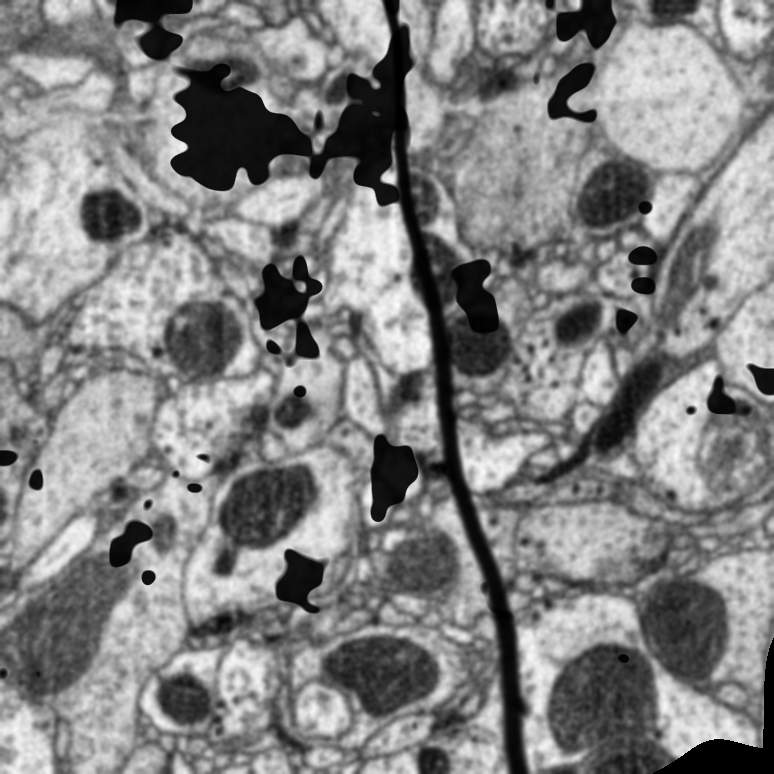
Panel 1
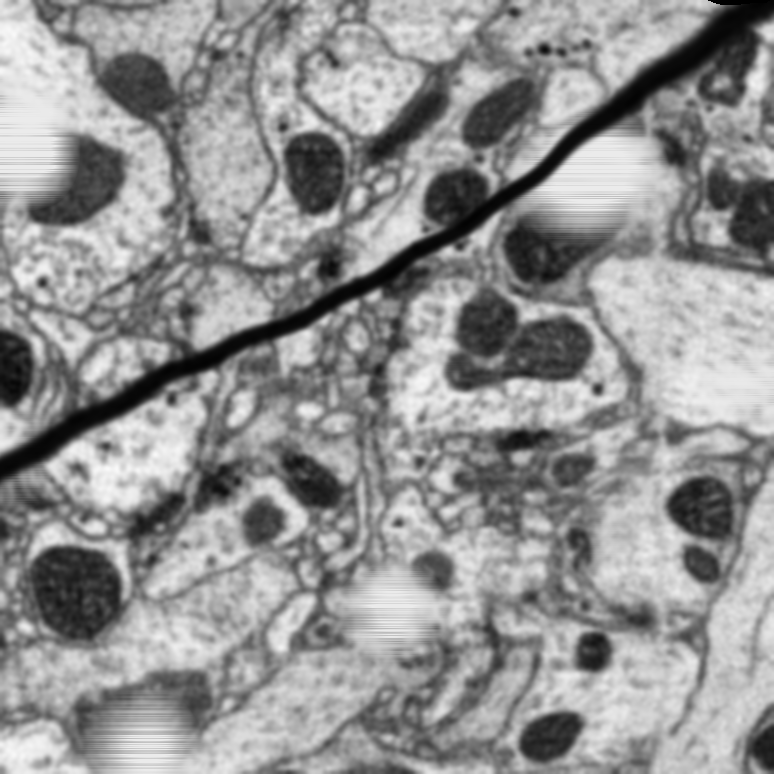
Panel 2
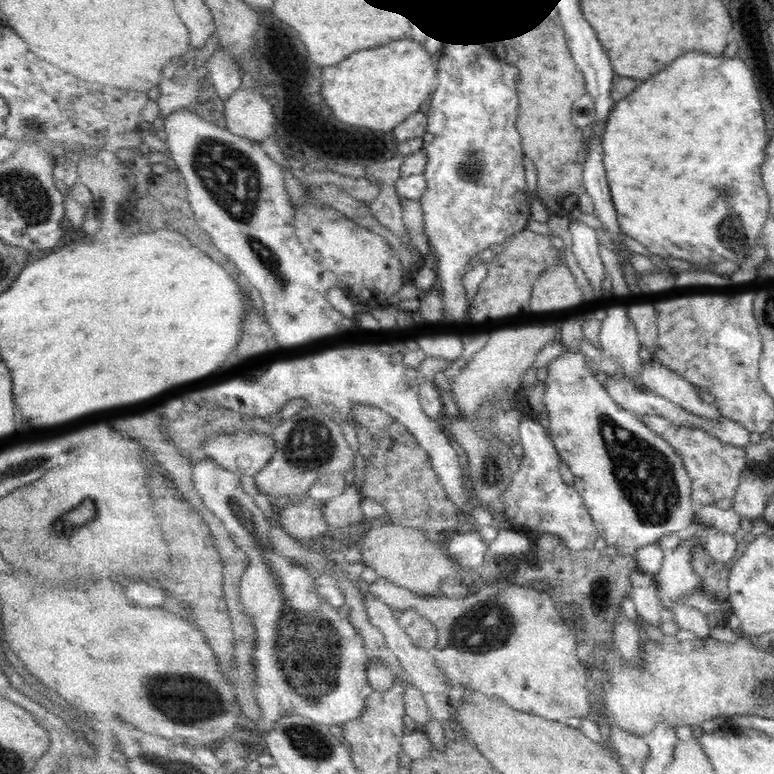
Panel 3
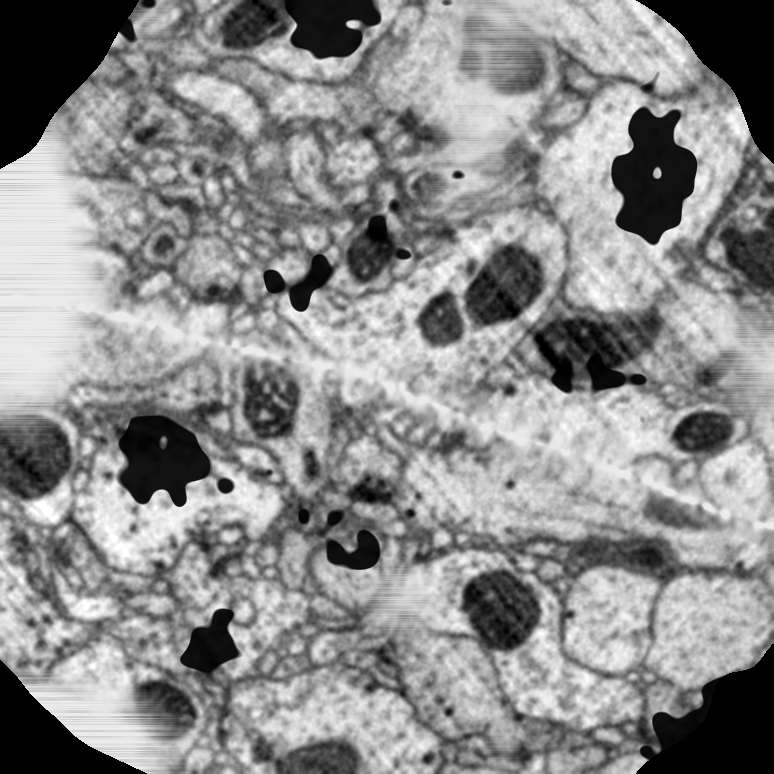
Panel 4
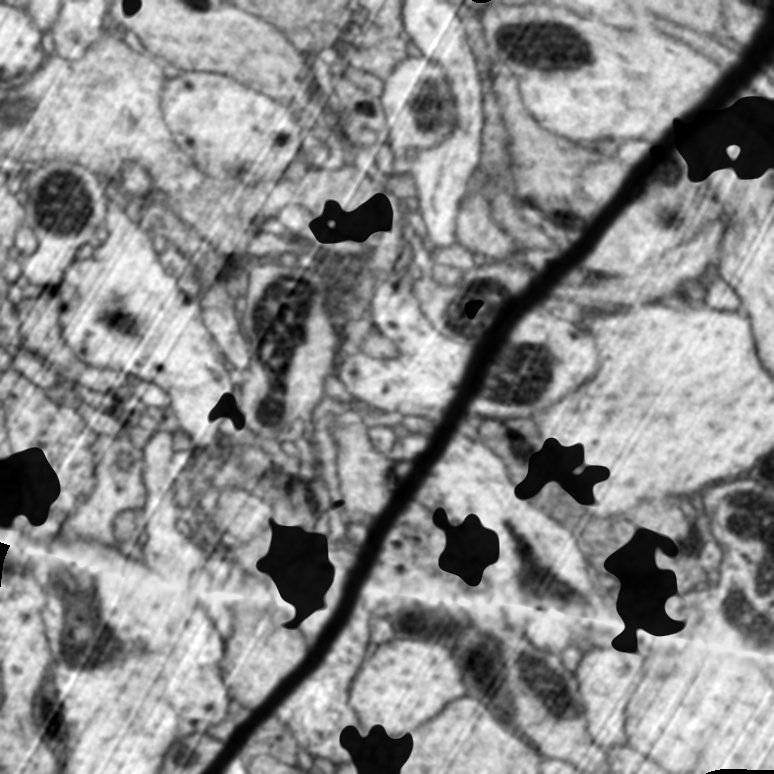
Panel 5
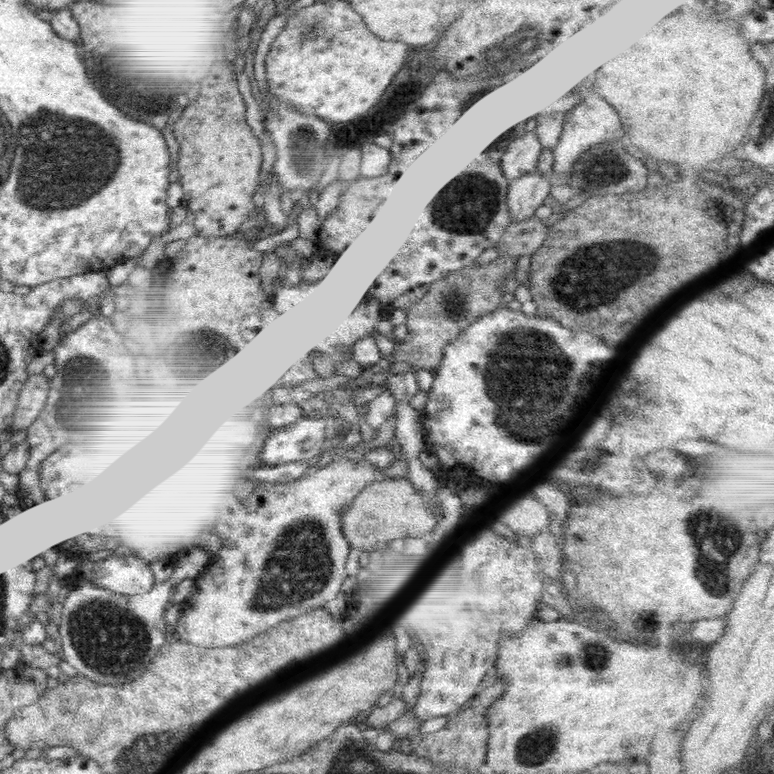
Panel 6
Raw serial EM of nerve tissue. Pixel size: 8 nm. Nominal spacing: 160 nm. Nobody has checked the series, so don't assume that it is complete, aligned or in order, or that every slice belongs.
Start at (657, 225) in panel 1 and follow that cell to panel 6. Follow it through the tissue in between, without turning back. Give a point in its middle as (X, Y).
(593, 122)

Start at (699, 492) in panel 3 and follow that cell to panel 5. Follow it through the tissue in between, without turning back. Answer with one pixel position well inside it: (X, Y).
(38, 329)

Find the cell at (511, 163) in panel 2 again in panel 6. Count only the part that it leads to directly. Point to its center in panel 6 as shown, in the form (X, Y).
(529, 192)

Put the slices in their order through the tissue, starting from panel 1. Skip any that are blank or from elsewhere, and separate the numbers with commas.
1, 6, 2, 4, 5, 3

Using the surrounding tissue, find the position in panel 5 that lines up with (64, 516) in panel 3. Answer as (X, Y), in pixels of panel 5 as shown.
(660, 187)

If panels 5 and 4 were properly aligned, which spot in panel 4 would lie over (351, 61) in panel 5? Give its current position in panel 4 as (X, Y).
(137, 157)

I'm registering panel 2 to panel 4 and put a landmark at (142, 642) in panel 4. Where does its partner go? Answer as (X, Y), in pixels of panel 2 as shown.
(45, 418)

